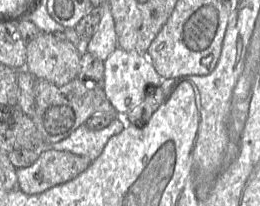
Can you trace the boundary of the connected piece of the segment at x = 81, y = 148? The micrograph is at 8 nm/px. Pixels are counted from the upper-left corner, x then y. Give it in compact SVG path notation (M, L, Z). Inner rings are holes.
M117 116L108 126L100 130L90 129L86 124L82 124L65 139L46 143L46 150L69 151L94 161L102 153L108 140L119 134L125 126L125 119L121 116Z

